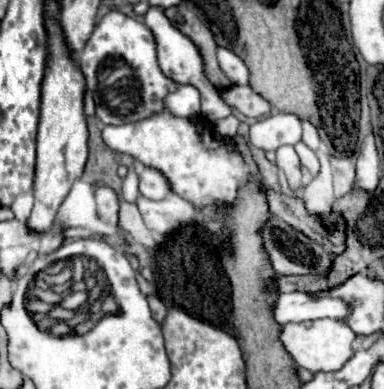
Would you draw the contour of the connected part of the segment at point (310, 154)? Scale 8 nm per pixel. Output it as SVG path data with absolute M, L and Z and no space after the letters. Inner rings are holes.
M299 142L299 144L295 146L295 150L297 150L299 158L301 158L301 164L303 164L303 166L313 174L313 176L317 176L317 172L319 172L319 160L317 160L315 152L309 150L303 142Z

